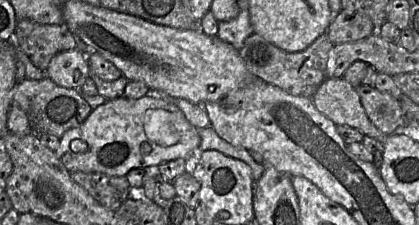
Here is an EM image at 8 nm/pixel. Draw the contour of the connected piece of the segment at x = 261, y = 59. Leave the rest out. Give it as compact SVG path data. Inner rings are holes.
M253 33L245 40L238 52L254 79L261 79L273 84L289 94L311 98L318 87L327 79L328 56L334 46L335 44L325 33L303 51L287 52Z

